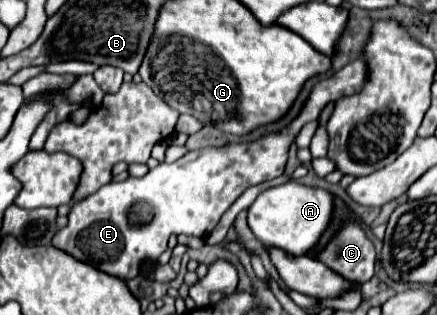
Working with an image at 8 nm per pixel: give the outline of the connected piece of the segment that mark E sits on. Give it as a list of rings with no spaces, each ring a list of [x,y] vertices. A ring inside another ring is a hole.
[[[358,58],[338,70],[332,78],[316,84],[302,112],[284,132],[266,136],[264,140],[252,144],[228,144],[222,148],[194,150],[172,164],[158,164],[142,178],[128,176],[124,182],[112,182],[100,188],[96,194],[72,204],[68,224],[54,234],[52,246],[110,276],[118,276],[122,280],[136,278],[144,260],[158,260],[168,248],[170,234],[208,236],[220,216],[246,188],[282,176],[288,146],[300,128],[306,122],[316,120],[328,102],[360,92],[366,80],[366,60]]]

